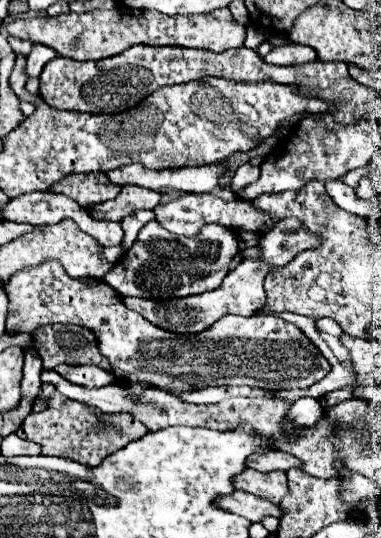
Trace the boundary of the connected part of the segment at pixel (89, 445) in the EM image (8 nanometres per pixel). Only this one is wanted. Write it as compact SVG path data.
M55 390L49 396L47 408L39 414L31 412L31 416L27 416L23 426L17 430L17 436L37 442L43 456L59 456L85 466L99 466L105 456L113 454L133 440L139 440L147 432L149 430L131 414L103 414L97 408L89 408L85 404L69 400Z

